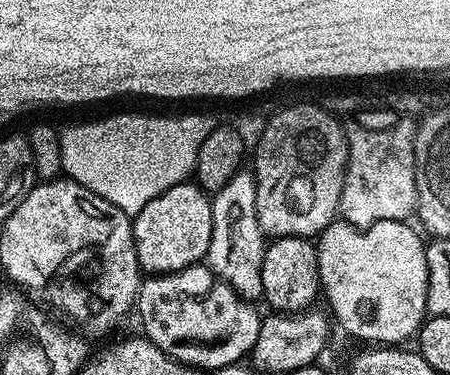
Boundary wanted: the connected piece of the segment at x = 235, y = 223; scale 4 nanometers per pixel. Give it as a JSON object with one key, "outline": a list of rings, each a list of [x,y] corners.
{"outline":[[[231,185],[231,189],[221,187],[221,192],[223,192],[223,197],[218,197],[219,201],[211,197],[213,235],[205,261],[222,281],[229,283],[229,287],[237,291],[239,297],[255,303],[263,297],[261,263],[268,242],[257,223],[257,217],[247,217],[247,213],[235,213],[235,185]]]}

